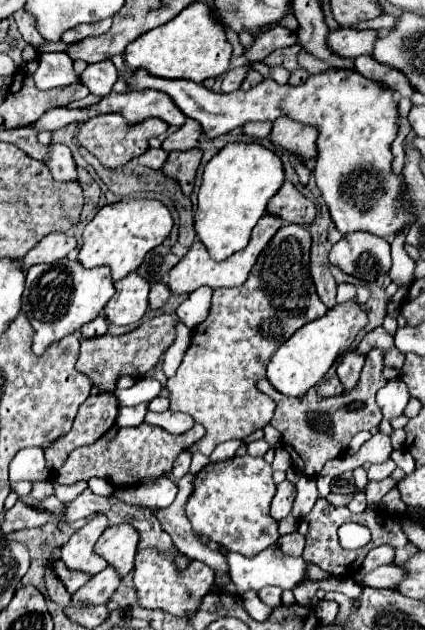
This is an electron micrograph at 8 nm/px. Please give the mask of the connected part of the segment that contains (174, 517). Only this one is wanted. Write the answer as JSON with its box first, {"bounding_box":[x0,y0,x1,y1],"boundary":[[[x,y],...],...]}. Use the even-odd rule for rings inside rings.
{"bounding_box":[153,473,229,585],"boundary":[[[187,473],[183,477],[183,487],[177,493],[175,503],[171,503],[167,509],[153,509],[153,513],[159,519],[161,527],[171,535],[177,549],[181,553],[185,553],[187,557],[209,565],[215,571],[215,583],[225,585],[229,581],[225,557],[219,551],[211,551],[209,547],[205,547],[201,543],[201,539],[191,531],[191,525],[189,525],[187,517],[183,515],[183,505],[187,501],[187,497],[191,495],[191,491],[193,491],[193,475]]]}

